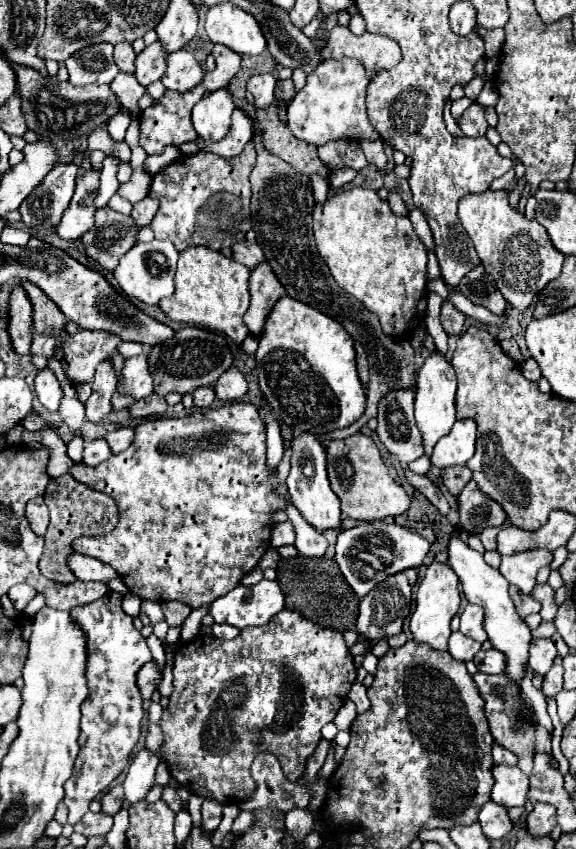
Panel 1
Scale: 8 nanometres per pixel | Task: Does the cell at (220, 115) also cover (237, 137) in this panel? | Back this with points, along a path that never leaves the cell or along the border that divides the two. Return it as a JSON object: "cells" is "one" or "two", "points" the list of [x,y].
{"cells":"two","points":[[199,137],[209,141],[218,141],[225,138],[230,129],[232,112],[235,109]]}

